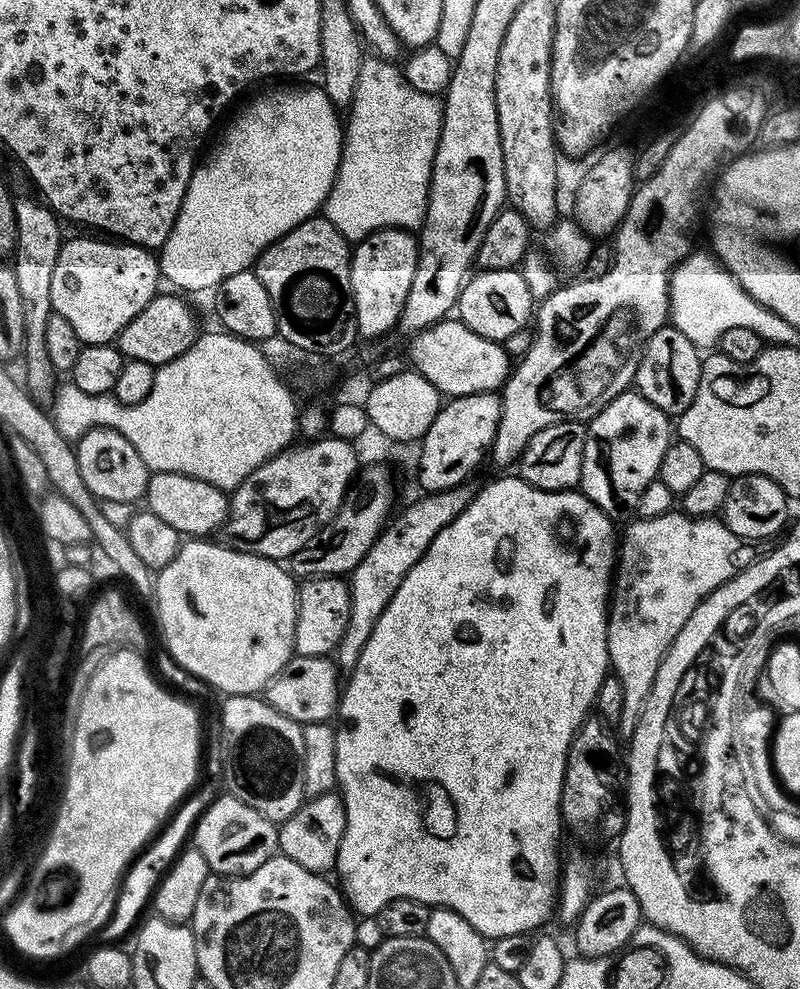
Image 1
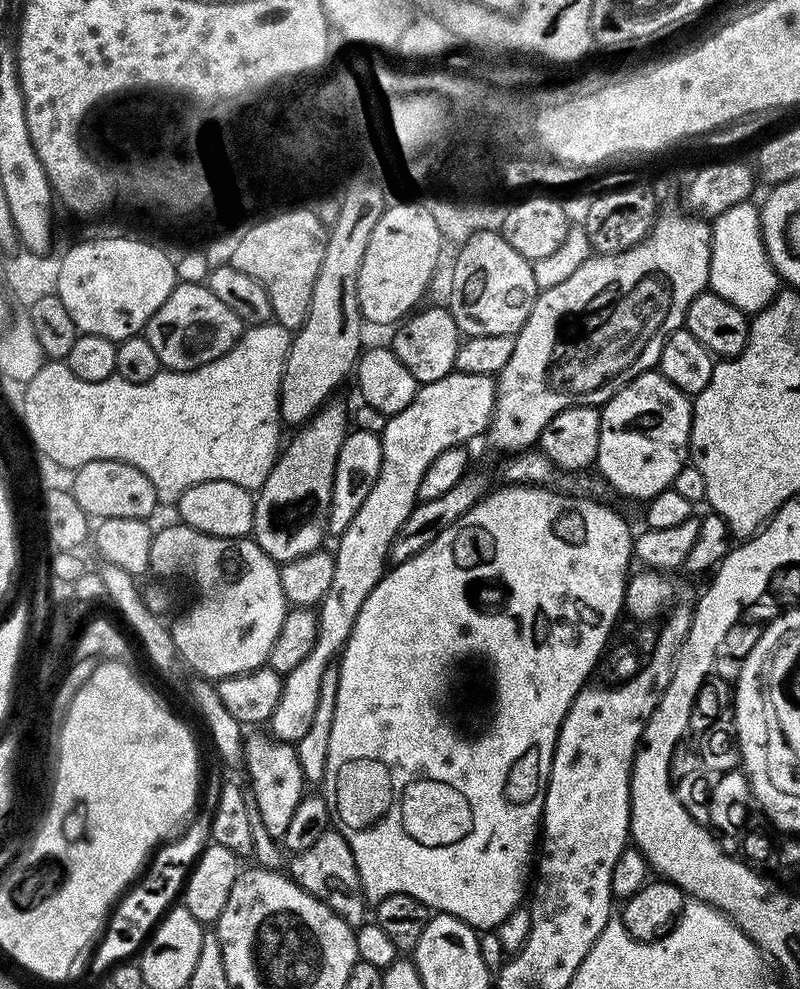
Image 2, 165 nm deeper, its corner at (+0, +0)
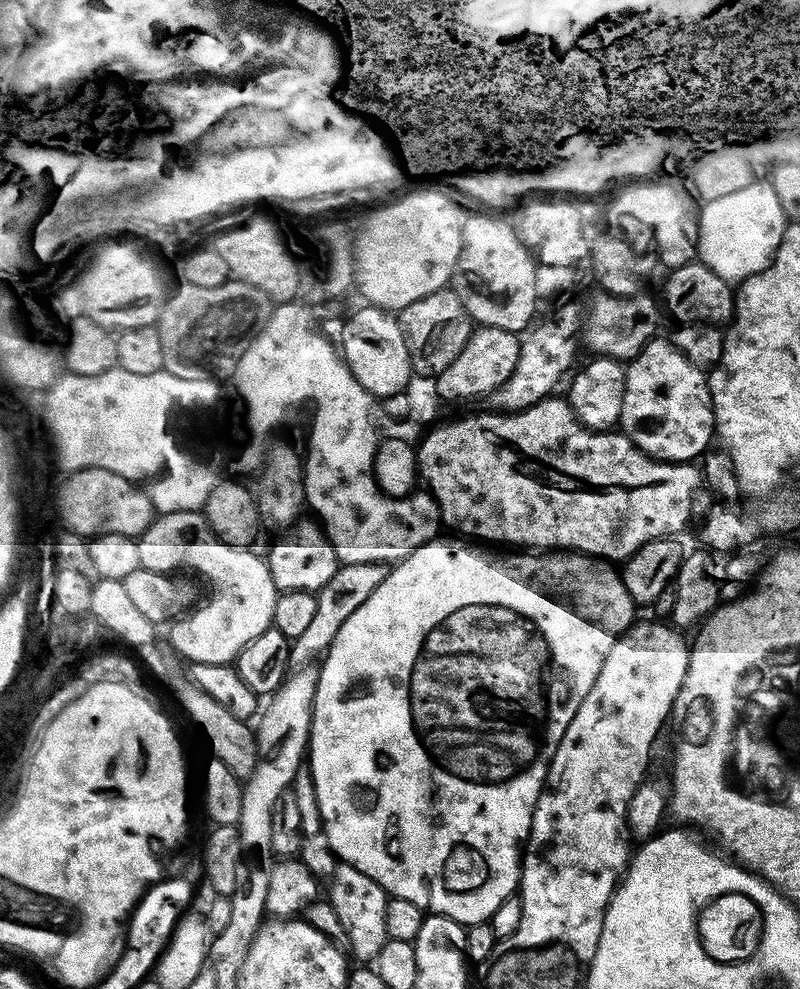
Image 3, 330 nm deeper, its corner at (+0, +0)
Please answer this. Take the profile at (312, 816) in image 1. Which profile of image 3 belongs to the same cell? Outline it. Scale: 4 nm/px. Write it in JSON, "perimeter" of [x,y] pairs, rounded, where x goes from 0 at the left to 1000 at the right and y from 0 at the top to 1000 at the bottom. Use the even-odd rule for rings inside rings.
{"perimeter":[[[429,872],[421,873],[409,894],[408,910],[415,914],[423,931],[436,946],[434,958],[450,970],[446,972],[469,972],[486,950],[483,944],[483,912],[488,908],[485,903],[476,894],[468,892],[468,888],[453,884],[453,880],[448,880],[441,874]]]}

